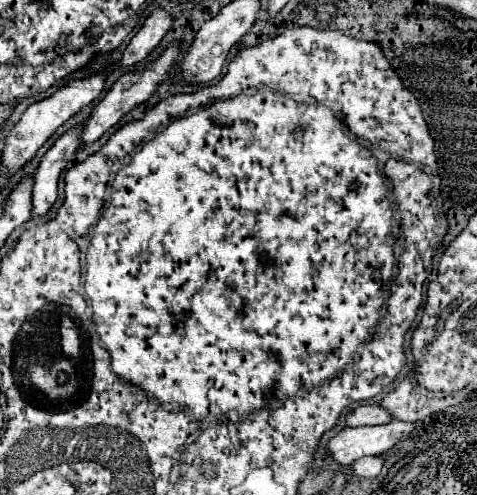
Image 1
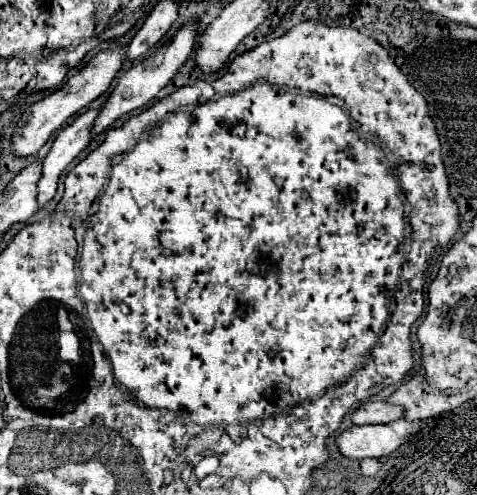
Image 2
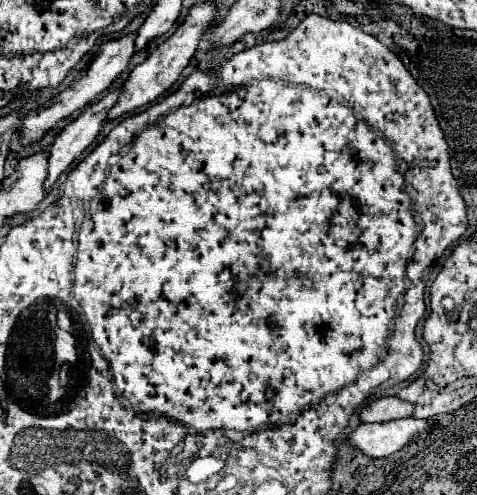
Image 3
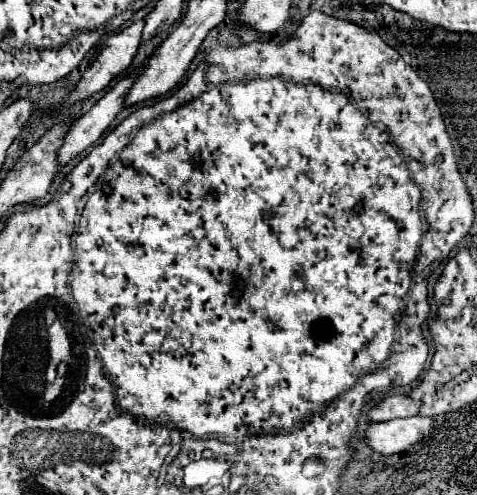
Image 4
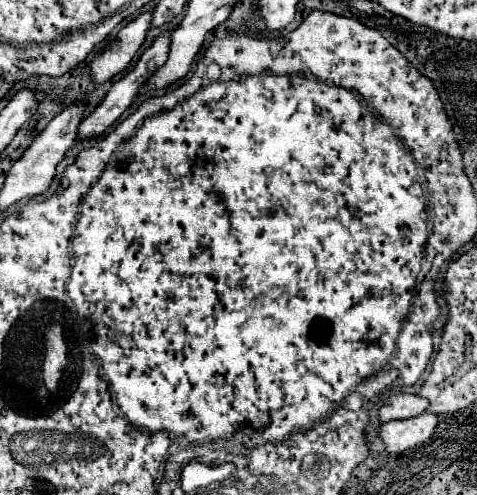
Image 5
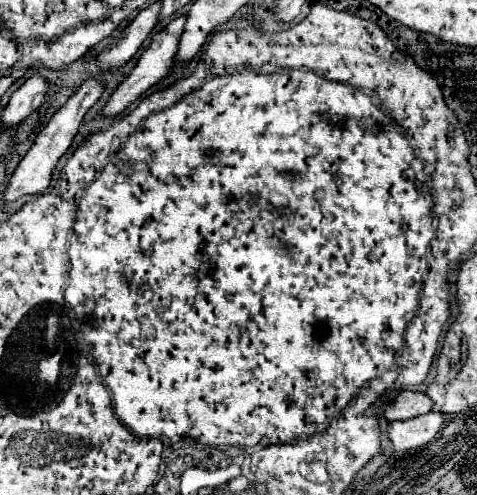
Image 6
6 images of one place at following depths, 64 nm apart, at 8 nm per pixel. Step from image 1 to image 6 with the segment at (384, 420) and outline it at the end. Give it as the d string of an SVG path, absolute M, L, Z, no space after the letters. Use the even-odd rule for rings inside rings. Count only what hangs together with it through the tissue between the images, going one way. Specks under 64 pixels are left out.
M400 392L398 398L386 408L384 416L394 422L394 420L408 420L416 418L422 414L428 414L432 410L432 400L424 392Z

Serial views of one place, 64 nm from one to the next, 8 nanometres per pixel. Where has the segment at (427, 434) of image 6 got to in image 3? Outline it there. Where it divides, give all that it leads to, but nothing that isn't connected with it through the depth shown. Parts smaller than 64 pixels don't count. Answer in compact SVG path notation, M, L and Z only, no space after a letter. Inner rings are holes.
M398 418L382 424L360 424L348 438L352 448L362 450L372 458L384 458L398 452L402 446L412 442L424 432L426 420L418 418Z

